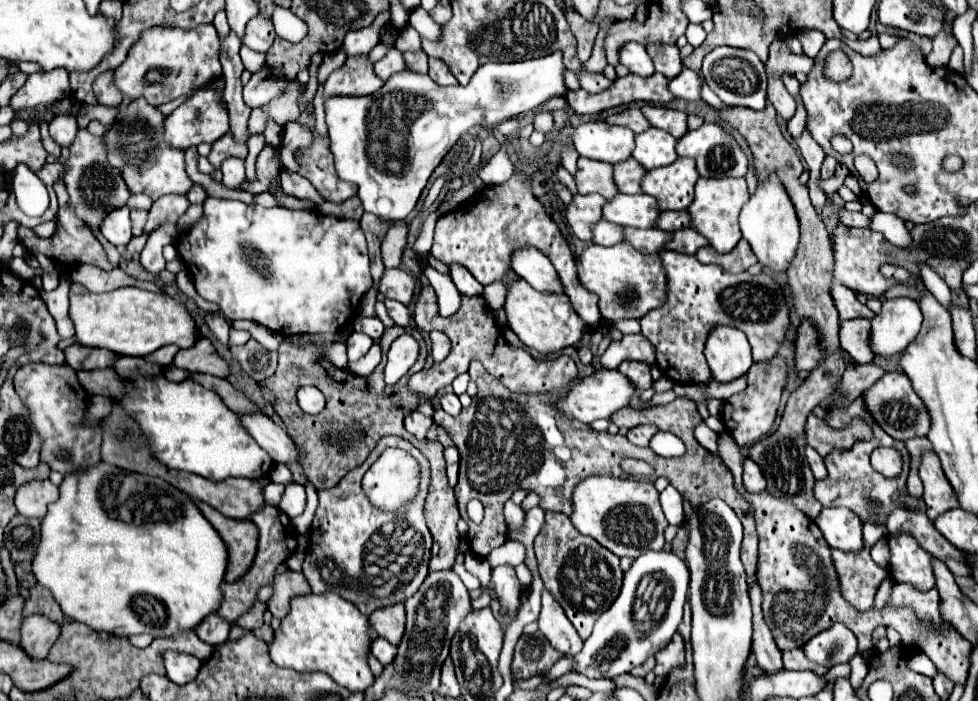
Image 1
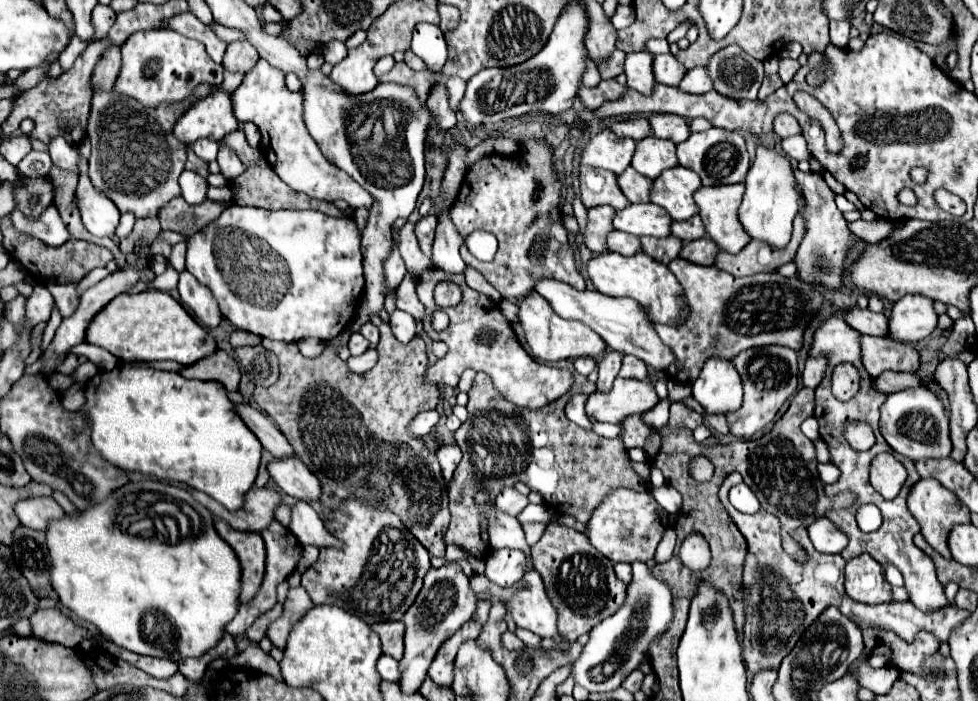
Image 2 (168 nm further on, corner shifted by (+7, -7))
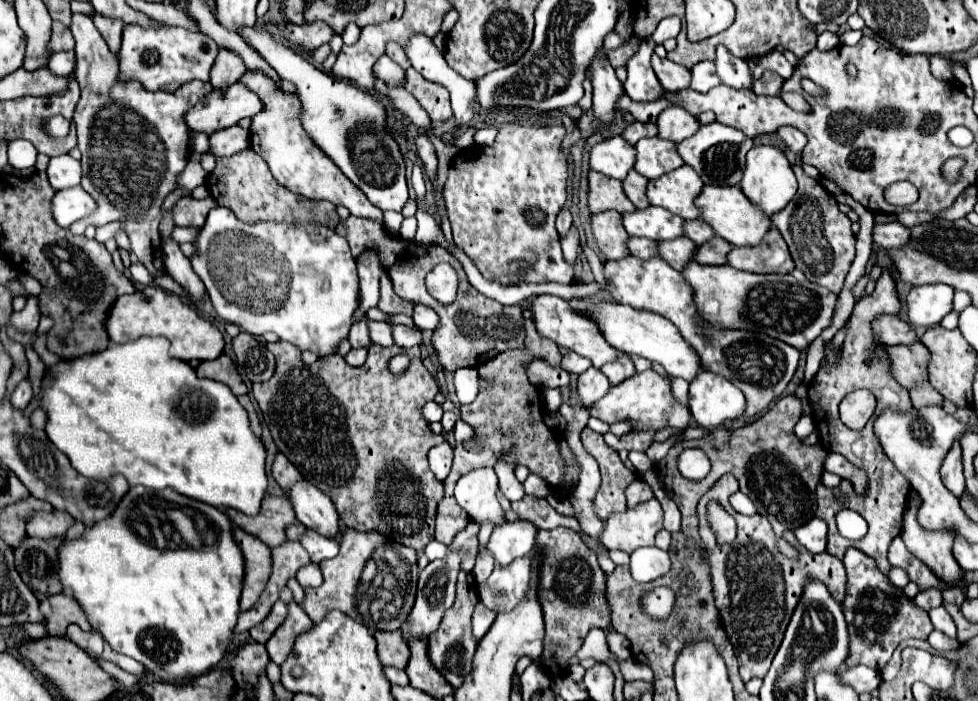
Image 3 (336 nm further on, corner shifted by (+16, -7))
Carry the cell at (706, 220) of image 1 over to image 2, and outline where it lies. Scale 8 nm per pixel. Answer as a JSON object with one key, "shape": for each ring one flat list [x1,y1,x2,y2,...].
{"shape":[[731,184,701,186,693,194,705,234,719,246,719,250,729,254,737,254,749,242,749,236,745,236,745,230,737,220,737,208,741,204,743,192,743,184]]}

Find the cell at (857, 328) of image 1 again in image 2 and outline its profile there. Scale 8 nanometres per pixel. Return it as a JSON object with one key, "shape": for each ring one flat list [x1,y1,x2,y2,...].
{"shape":[[861,334,861,362,869,376,879,376,883,370,915,372,919,368,919,354,911,344,893,344,879,336]]}

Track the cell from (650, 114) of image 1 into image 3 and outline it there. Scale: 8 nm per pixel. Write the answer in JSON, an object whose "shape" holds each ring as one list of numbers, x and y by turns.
{"shape":[[670,106,658,116,658,136,664,140,672,140,676,144,696,134,698,128,698,118,680,106]]}

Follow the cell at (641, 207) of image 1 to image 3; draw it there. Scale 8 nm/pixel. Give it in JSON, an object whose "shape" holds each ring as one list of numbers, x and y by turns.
{"shape":[[648,206,646,210,626,212,624,228,630,236,644,236,650,240,674,240,684,236,684,220,660,206]]}

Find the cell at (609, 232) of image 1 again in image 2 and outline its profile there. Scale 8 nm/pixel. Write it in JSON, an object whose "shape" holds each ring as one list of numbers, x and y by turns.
{"shape":[[617,230,607,234,607,246,609,246,611,252,619,252,619,254,625,254,625,256,637,254,641,250,639,238,629,236,625,232,617,232]]}

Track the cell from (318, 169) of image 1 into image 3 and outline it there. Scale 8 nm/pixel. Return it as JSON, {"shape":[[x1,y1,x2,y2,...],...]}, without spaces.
{"shape":[[246,72,240,82,248,84,248,88,252,88,252,92,256,92,260,100,264,100,264,112,252,118,250,138,252,138,252,146,266,160,266,164,270,166,272,174,276,176,280,184,286,184,286,188,310,200,328,200,336,206,346,206,350,214,354,216,382,220,382,210,370,204,370,200,364,196,364,192,360,192,360,188,344,180,344,174,340,172,340,168,332,164,330,156,326,156,312,142,308,132,302,128,302,122,300,122,302,106,296,94,284,94,276,90,272,80,268,80,266,76,260,76,260,72]]}

